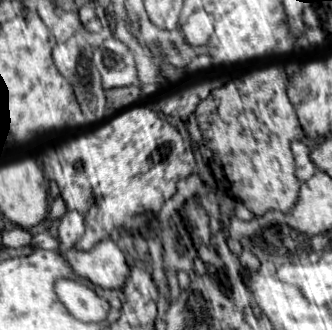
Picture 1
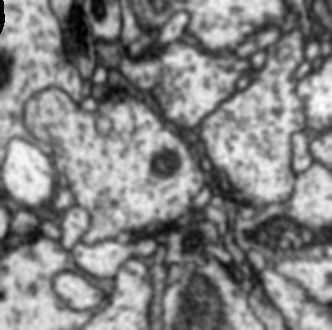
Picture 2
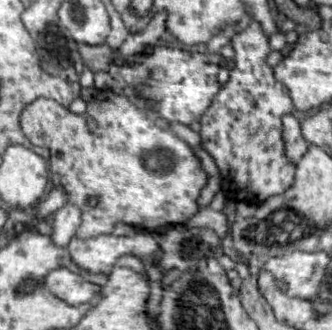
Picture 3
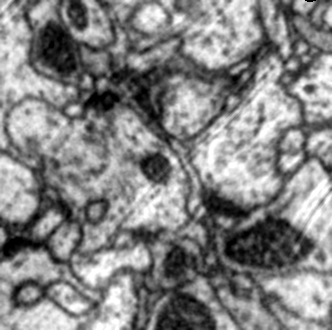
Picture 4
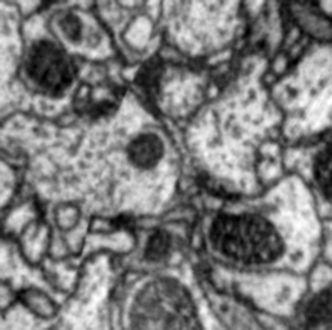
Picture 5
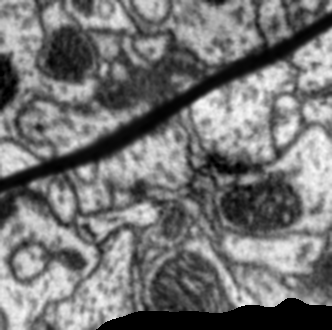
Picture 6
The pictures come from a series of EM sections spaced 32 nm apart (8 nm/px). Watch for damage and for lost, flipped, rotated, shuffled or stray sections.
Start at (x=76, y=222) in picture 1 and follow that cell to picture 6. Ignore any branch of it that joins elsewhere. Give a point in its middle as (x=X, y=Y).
(x=63, y=202)

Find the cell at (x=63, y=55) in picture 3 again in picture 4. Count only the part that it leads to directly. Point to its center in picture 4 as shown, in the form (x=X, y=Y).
(x=56, y=53)

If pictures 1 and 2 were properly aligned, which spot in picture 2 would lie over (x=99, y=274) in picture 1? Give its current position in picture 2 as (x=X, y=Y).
(x=97, y=266)

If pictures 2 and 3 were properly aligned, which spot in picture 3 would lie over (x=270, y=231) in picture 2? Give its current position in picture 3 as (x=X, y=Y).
(x=270, y=228)

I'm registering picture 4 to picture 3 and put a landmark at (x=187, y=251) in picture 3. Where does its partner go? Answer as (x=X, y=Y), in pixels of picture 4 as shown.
(x=173, y=265)

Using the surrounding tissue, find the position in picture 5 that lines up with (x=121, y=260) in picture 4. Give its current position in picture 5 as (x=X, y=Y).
(x=99, y=242)

